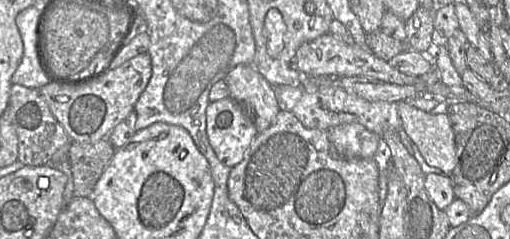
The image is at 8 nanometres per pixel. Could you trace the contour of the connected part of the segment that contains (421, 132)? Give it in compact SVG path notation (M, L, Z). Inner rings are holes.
M399 101L398 113L402 121L404 131L412 142L418 147L420 153L429 166L442 170L445 174L451 174L456 165L455 134L447 114L433 115L412 106L410 101Z

